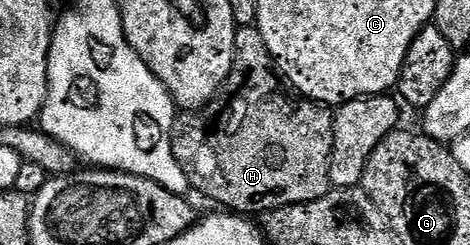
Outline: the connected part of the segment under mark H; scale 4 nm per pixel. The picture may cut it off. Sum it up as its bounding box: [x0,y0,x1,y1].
[172,25,334,216]

